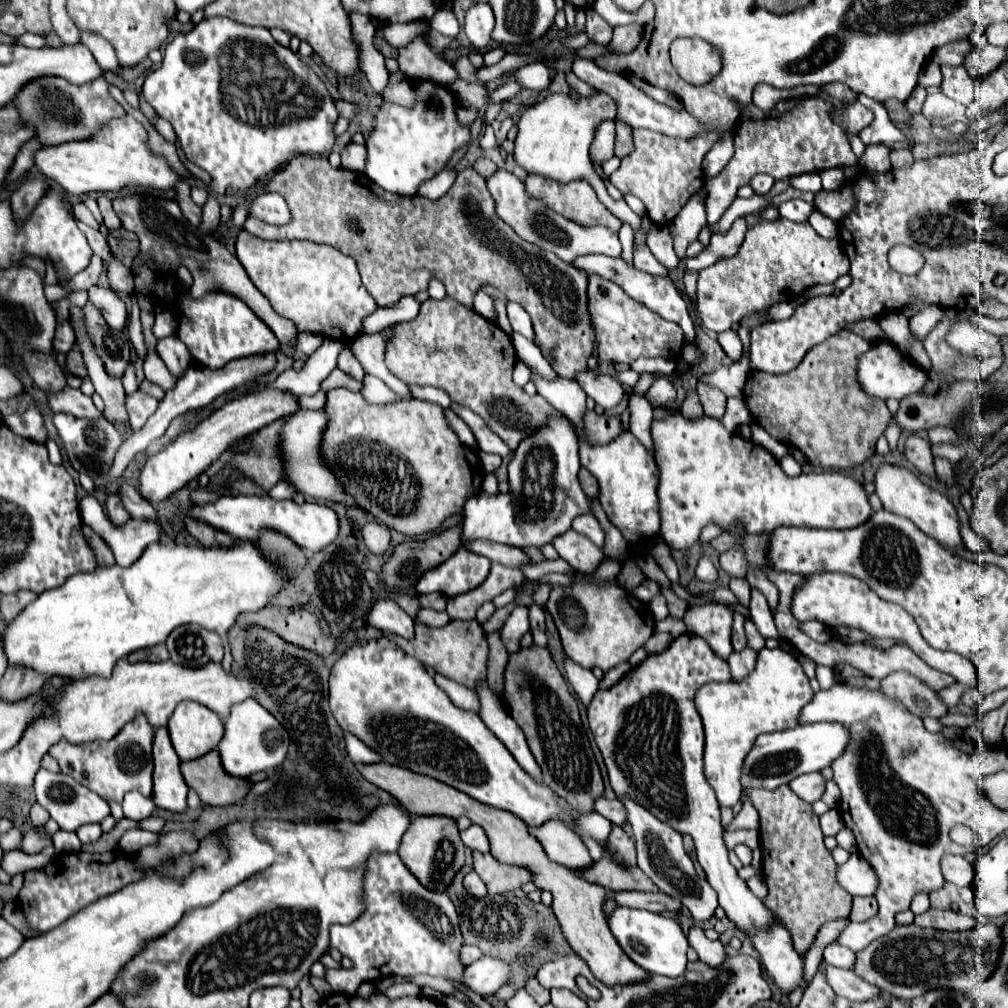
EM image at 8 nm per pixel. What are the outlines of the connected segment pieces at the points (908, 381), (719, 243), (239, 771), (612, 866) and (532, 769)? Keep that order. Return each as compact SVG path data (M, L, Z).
M877 340L871 344L871 348L859 356L859 362L857 362L857 378L859 378L859 384L861 388L873 396L873 398L879 398L879 400L889 400L889 398L895 398L895 400L903 400L911 394L919 394L925 384L927 384L927 374L915 364L915 362L909 362L889 340Z
M738 218L727 234L713 234L707 250L703 250L695 258L685 260L685 272L699 272L699 270L715 264L719 256L723 256L723 258L735 256L741 248L741 242L743 242L743 236L745 236L747 229L745 220Z
M249 698L245 702L233 704L217 750L221 756L221 766L229 776L247 778L249 774L255 772L273 772L275 768L279 768L285 760L287 746L289 746L287 730L257 700Z
M601 858L591 868L579 872L581 878L599 884L607 890L643 890L643 892L657 892L657 886L635 866L623 868L609 858Z
M487 680L477 684L475 688L479 700L481 700L481 720L485 726L505 744L505 748L513 754L513 758L519 762L519 766L531 774L537 782L541 782L541 768L537 762L533 762L533 754L529 752L529 746L525 742L525 734L513 720L509 720L509 714L505 714L505 708L501 708L501 702L489 688Z

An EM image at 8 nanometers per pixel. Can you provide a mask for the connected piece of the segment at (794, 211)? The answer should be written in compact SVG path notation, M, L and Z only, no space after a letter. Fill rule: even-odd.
M793 198L789 202L783 202L779 206L779 212L783 218L793 220L793 222L807 222L809 220L809 212L813 212L813 204L801 200L801 198Z

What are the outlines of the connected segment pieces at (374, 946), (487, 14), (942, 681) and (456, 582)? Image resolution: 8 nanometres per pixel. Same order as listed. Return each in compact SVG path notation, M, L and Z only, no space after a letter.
M373 854L365 870L365 906L367 912L353 924L331 928L331 946L353 960L351 970L329 969L325 980L335 992L355 994L361 982L395 976L439 976L463 982L465 966L459 962L463 936L457 910L447 894L421 888L417 878L403 866L397 854Z
M475 4L467 10L465 16L465 34L475 46L475 50L485 50L487 44L491 42L491 32L493 32L493 12L489 4Z
M769 572L769 578L775 582L775 586L777 586L779 592L781 592L781 600L779 600L779 606L777 606L777 612L775 612L775 626L777 626L777 630L779 630L779 634L781 634L781 638L787 640L789 644L793 644L801 654L805 654L807 658L811 658L815 664L823 664L823 666L829 666L829 668L833 668L835 664L851 664L851 666L863 670L863 672L865 672L867 676L871 676L871 678L885 678L885 676L889 676L891 672L905 670L905 672L915 674L921 682L925 682L927 686L931 686L931 688L935 688L935 690L947 688L947 686L951 686L951 684L955 682L953 676L949 676L949 674L945 674L945 672L937 672L935 668L929 668L915 652L911 652L911 650L905 648L905 646L893 646L893 648L889 648L889 650L879 650L879 648L873 648L873 646L869 646L869 644L845 644L845 642L841 642L841 640L831 640L831 642L827 642L827 644L817 644L817 642L813 642L809 636L805 636L805 634L799 630L799 624L801 624L801 622L797 622L797 620L793 618L791 610L789 610L791 596L793 596L795 588L801 586L803 576L795 576L795 574L787 574L787 572Z
M459 548L449 560L421 576L421 580L417 582L417 592L439 592L451 598L477 588L487 578L489 568L491 562L485 560L485 556L477 556L467 552L465 548Z

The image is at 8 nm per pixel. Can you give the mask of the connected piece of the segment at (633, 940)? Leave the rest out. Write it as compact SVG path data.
M615 908L607 924L623 948L623 952L643 970L661 974L661 976L681 976L687 966L687 938L679 924L671 918L665 918L661 914L637 910L637 908Z

